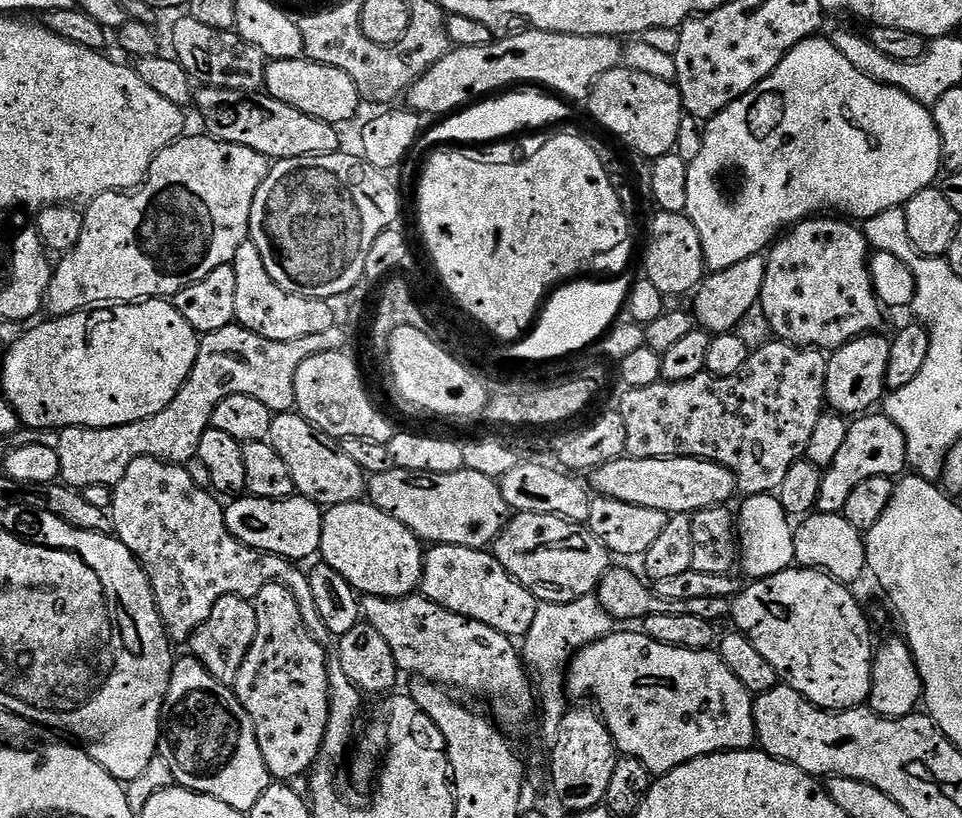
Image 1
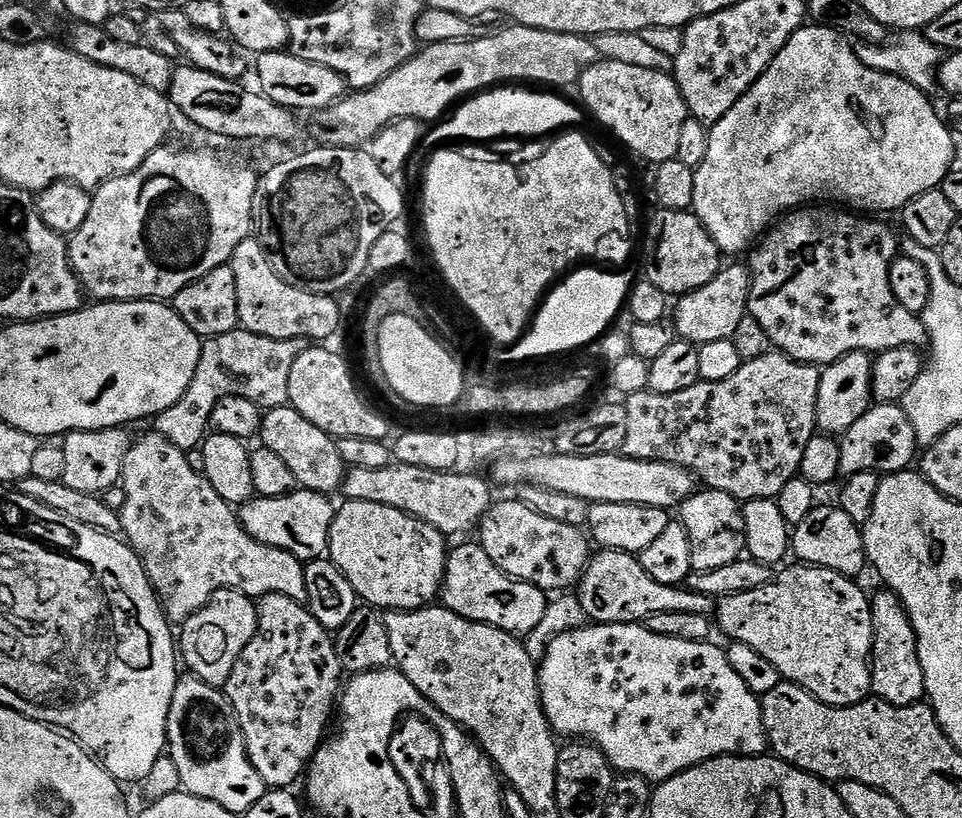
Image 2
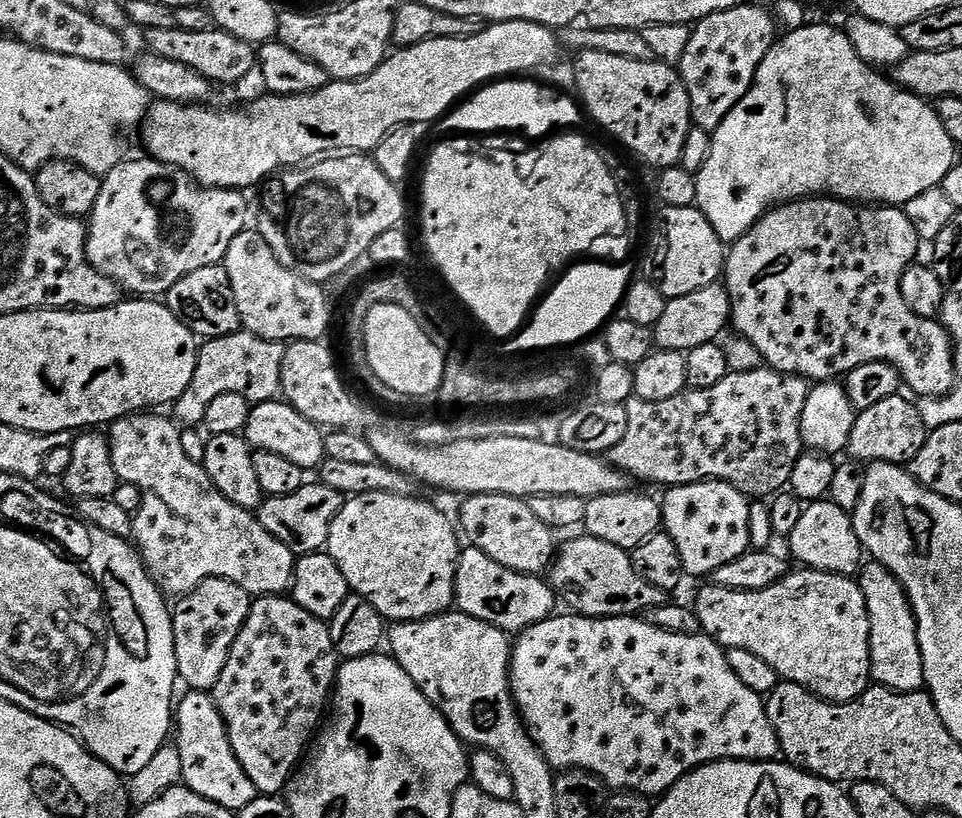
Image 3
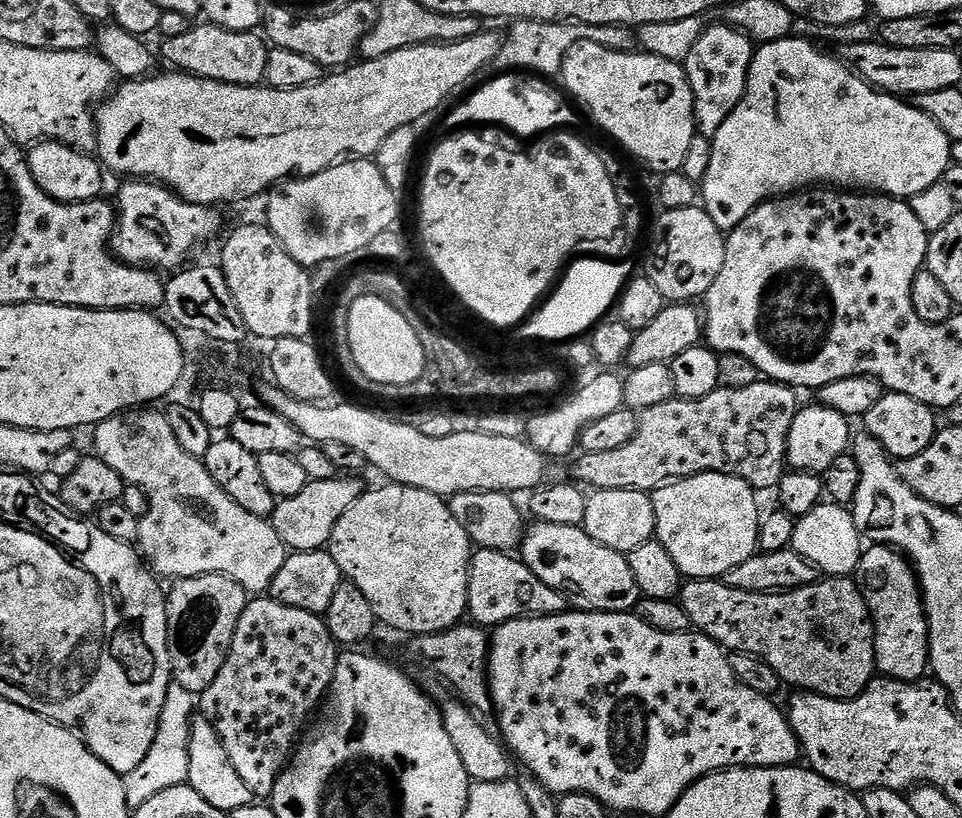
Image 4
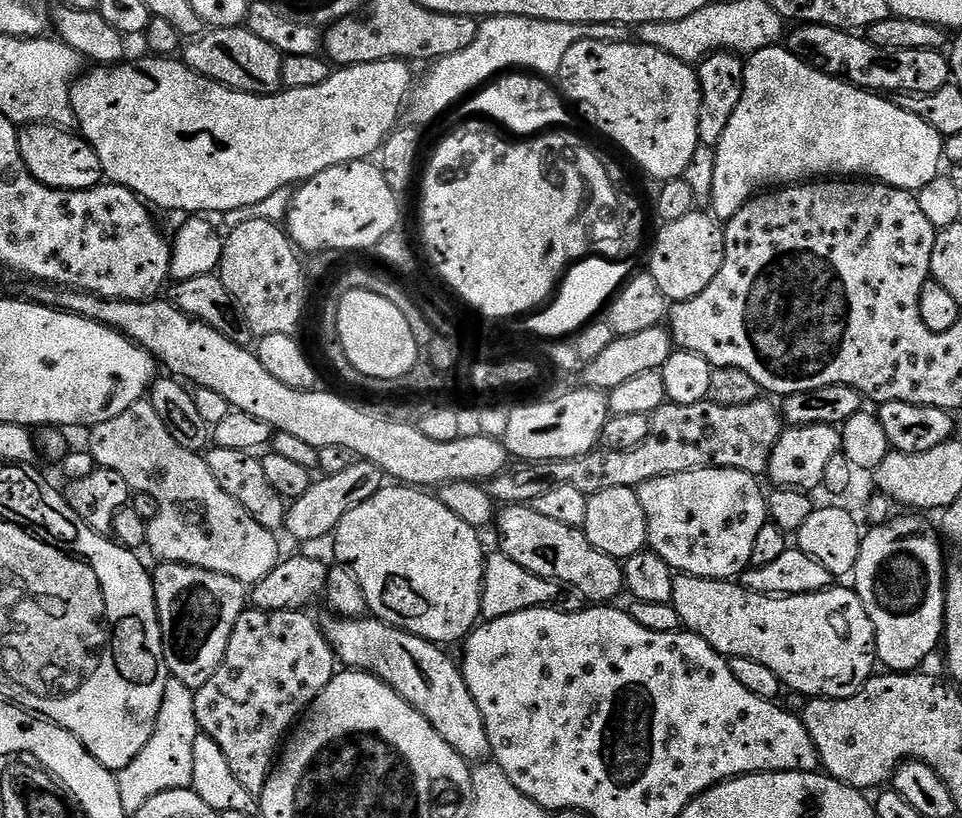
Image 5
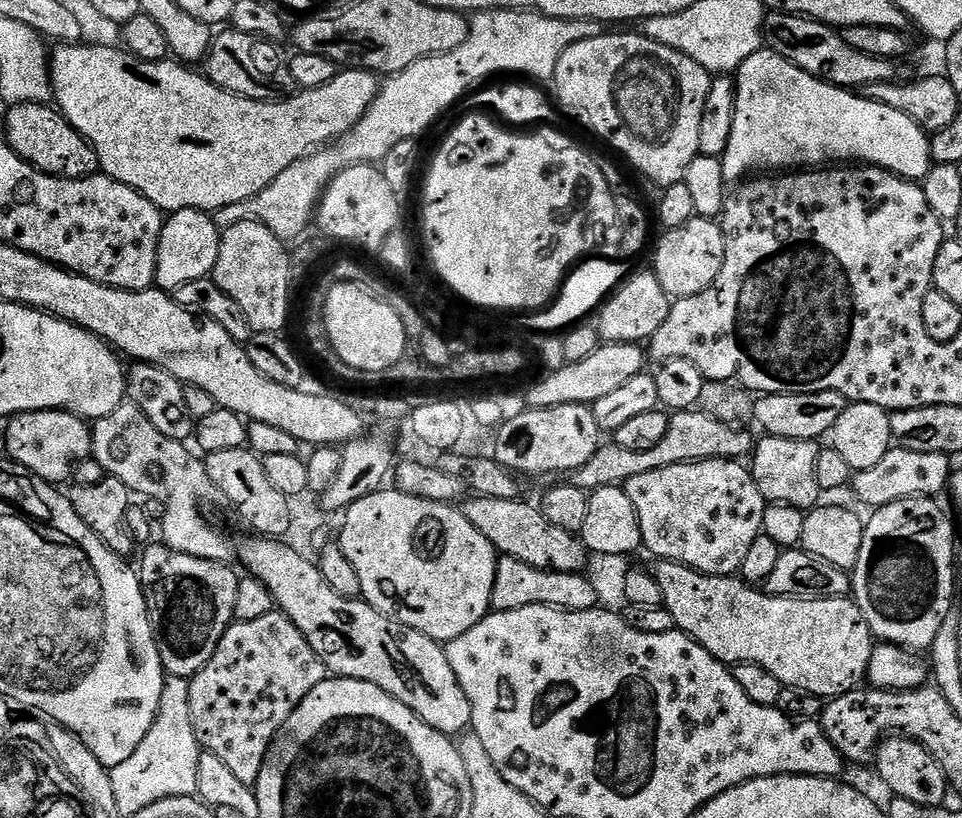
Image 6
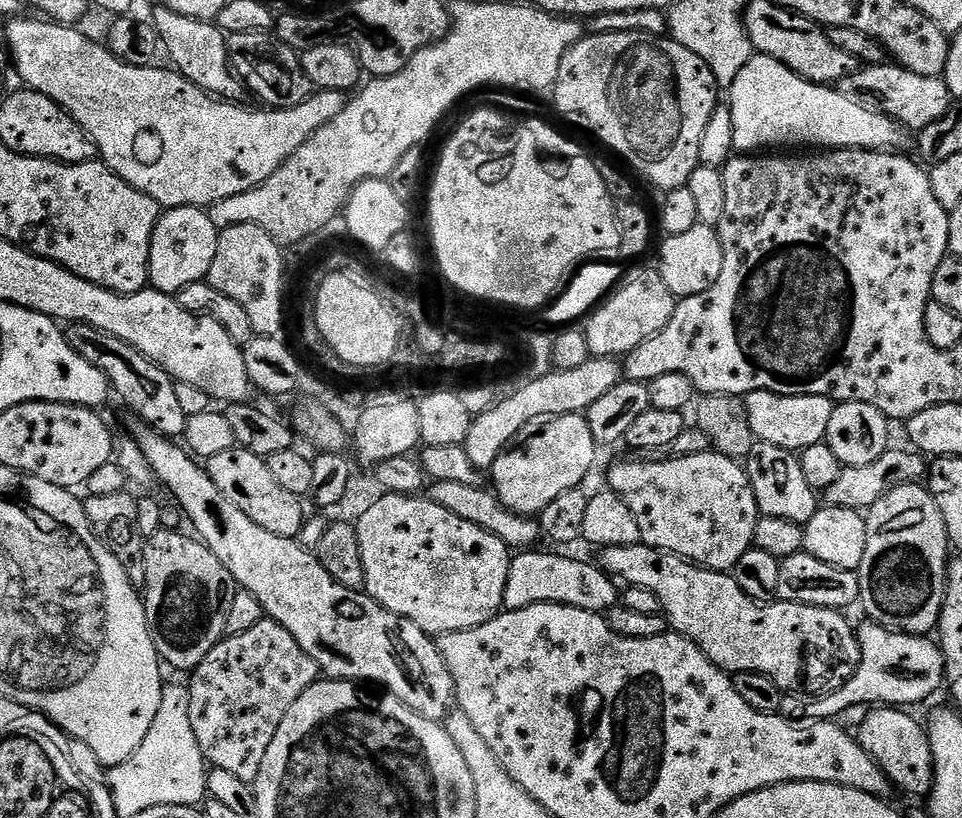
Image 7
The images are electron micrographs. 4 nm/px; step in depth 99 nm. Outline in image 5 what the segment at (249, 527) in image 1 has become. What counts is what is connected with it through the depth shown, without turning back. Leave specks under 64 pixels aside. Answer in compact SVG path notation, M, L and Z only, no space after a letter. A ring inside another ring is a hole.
M353 459L352 464L338 474L324 476L317 484L316 481L309 483L308 489L291 501L282 521L283 527L288 527L289 534L296 540L320 540L323 536L331 537L340 519L351 508L378 494L378 490L385 487L385 484L385 474L378 466L374 466L374 462Z

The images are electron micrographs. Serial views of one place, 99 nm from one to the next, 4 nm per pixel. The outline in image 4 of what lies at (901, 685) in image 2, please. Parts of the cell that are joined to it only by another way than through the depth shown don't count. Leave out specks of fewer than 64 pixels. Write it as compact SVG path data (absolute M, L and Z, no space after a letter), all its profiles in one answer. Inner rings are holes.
M872 546L861 555L860 564L854 573L855 583L869 612L872 613L872 626L876 629L876 667L881 677L889 680L923 680L929 671L928 663L928 618L924 613L924 594L920 591L920 579L903 552L895 548Z

